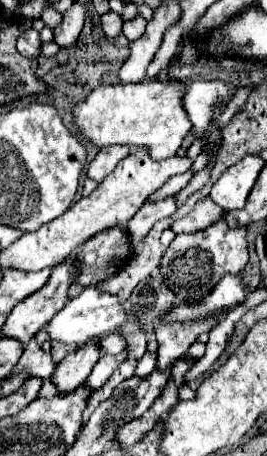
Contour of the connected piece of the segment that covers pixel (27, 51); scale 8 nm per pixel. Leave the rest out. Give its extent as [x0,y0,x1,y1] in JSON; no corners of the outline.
[18,28,40,58]

